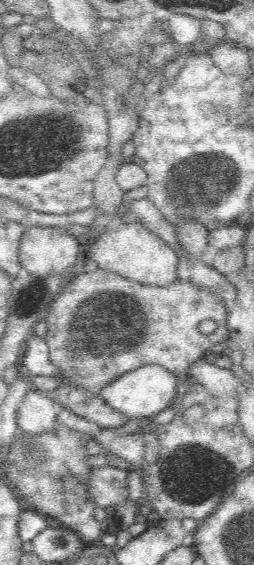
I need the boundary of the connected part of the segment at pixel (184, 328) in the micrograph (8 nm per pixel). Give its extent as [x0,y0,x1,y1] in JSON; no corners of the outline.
[44,269,230,397]

